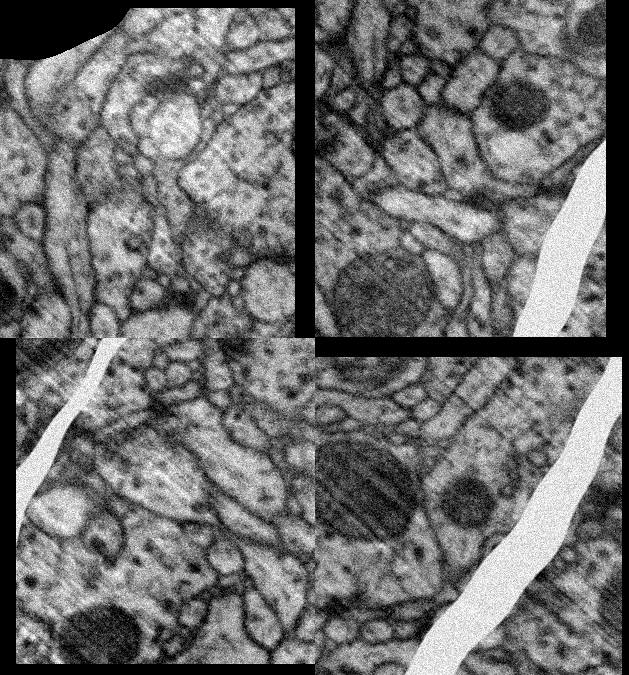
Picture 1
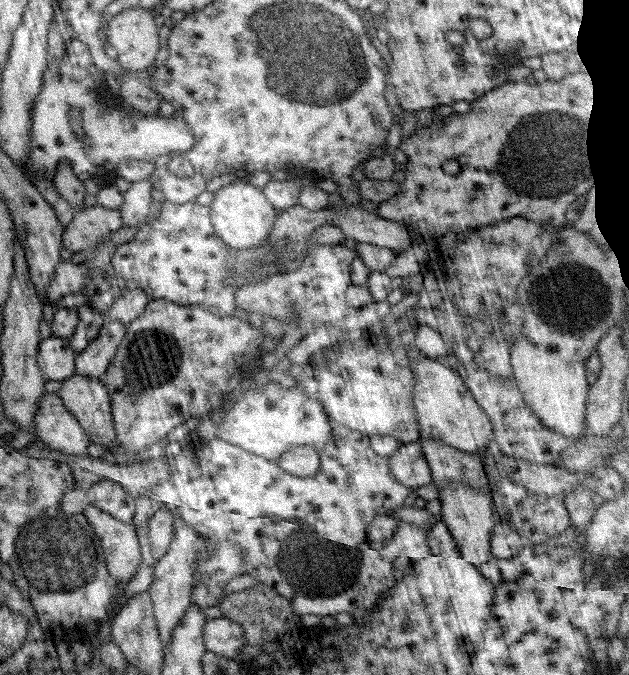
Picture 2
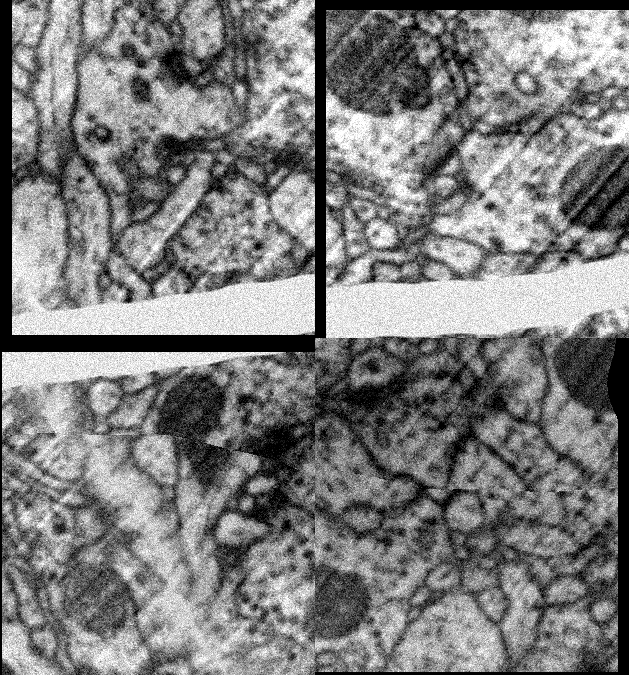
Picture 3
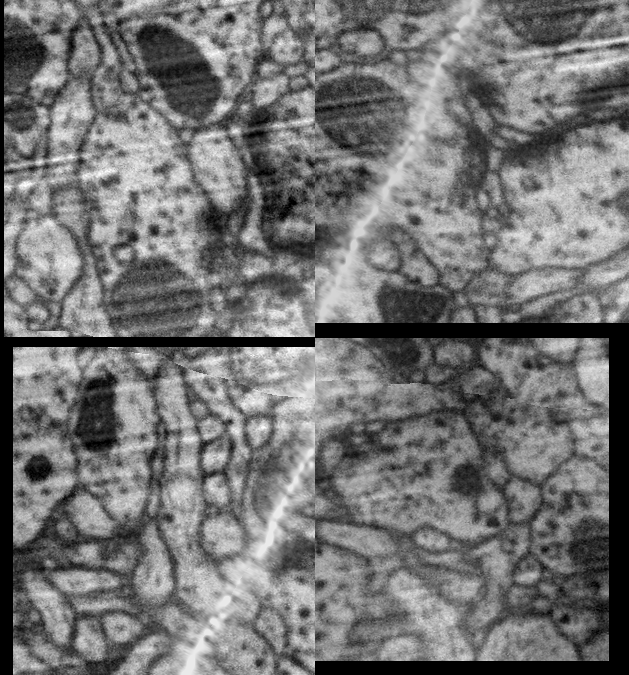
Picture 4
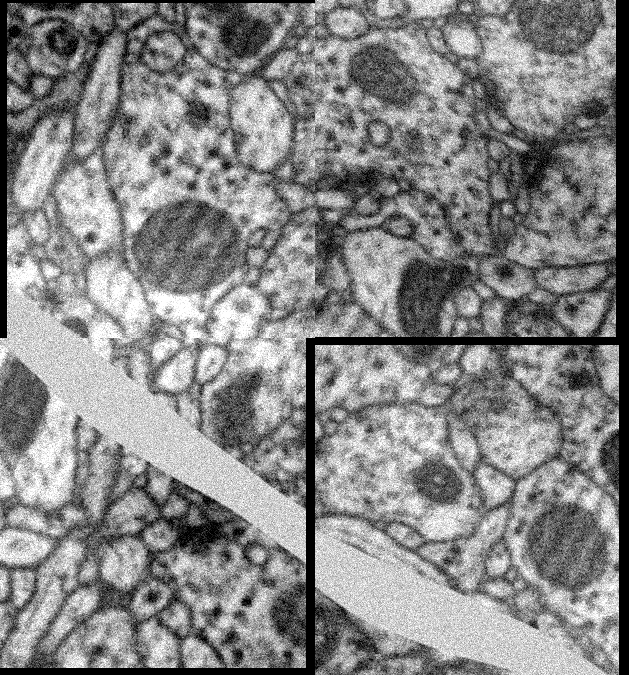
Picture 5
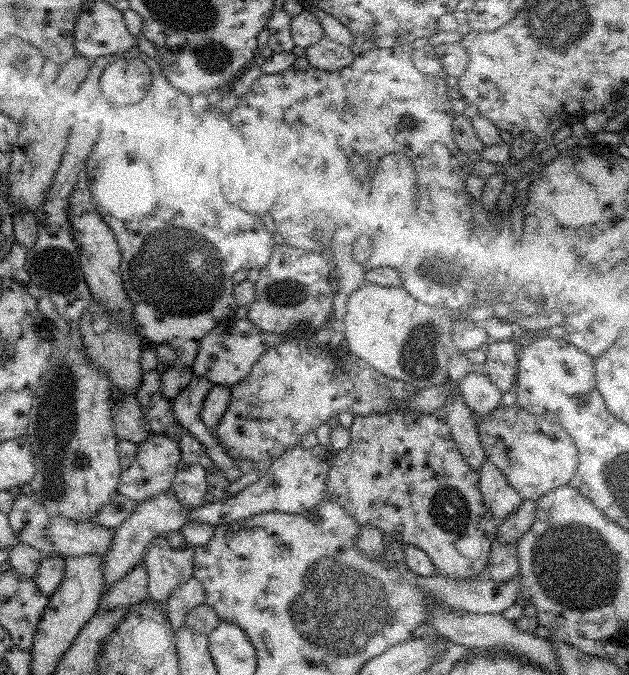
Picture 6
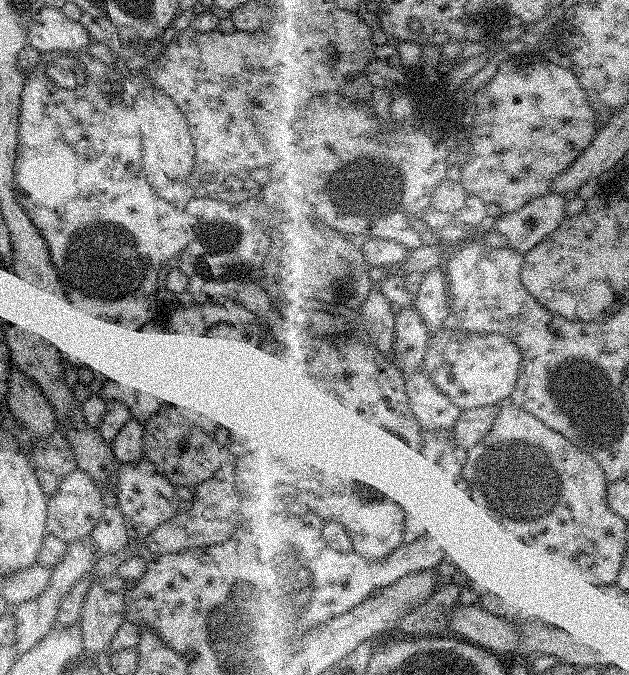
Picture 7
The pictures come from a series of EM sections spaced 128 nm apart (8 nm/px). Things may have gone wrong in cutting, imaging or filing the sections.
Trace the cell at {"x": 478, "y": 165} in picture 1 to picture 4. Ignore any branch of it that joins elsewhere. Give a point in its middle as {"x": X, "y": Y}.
{"x": 222, "y": 536}

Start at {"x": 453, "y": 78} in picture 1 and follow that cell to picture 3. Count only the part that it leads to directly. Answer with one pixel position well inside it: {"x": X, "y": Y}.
{"x": 130, "y": 414}

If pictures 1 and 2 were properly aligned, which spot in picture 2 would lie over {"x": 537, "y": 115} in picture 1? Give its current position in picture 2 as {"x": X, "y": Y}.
{"x": 172, "y": 366}

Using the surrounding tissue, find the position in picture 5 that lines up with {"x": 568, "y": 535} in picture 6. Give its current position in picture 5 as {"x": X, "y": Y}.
{"x": 561, "y": 515}

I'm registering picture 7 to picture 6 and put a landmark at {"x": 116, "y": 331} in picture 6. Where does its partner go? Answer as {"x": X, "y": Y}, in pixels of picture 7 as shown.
{"x": 32, "y": 360}

